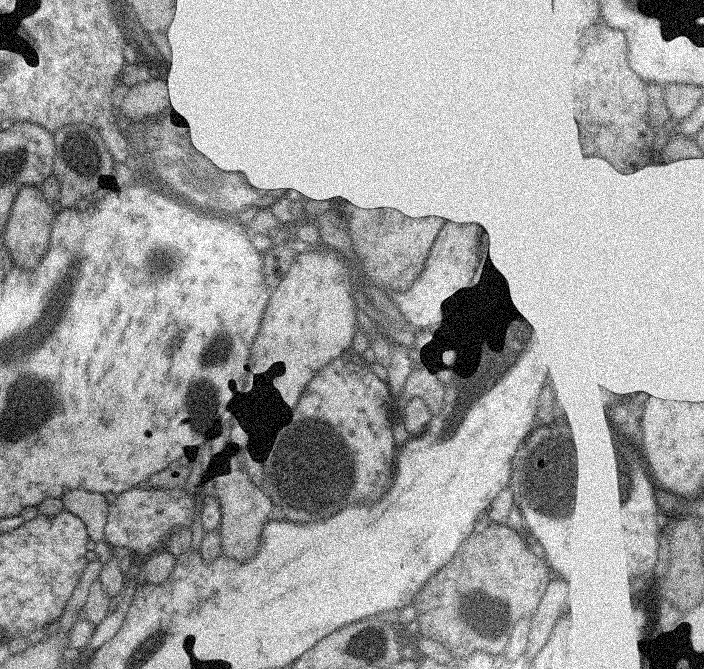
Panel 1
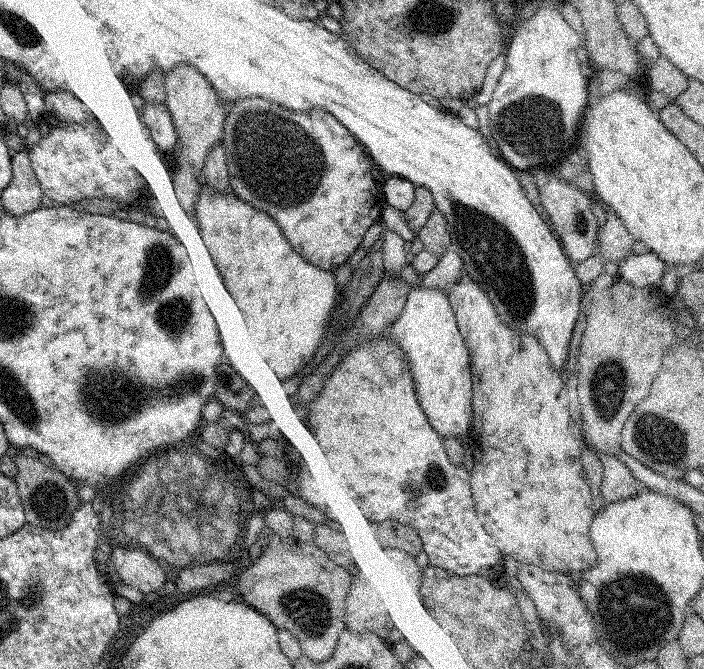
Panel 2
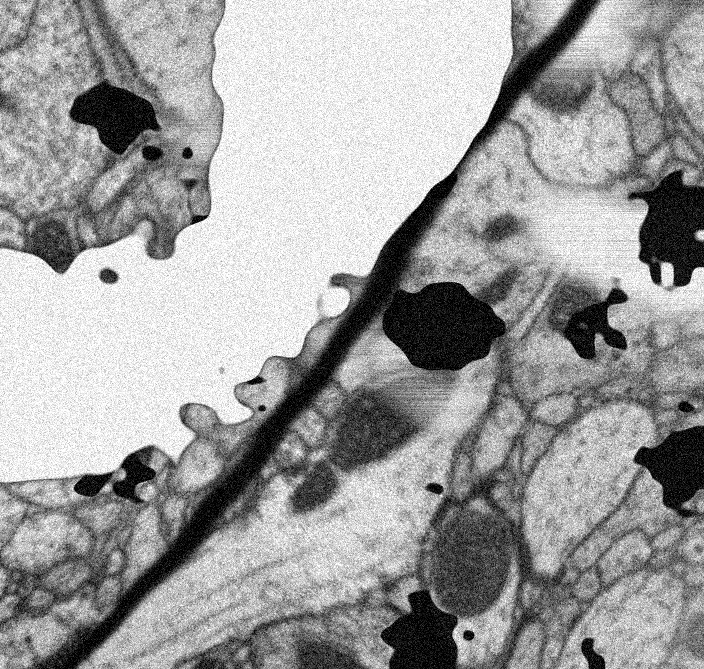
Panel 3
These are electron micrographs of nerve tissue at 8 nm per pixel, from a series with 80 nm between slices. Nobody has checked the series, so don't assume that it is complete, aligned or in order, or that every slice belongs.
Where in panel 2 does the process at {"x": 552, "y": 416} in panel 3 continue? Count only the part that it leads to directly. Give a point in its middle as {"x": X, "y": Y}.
{"x": 643, "y": 269}

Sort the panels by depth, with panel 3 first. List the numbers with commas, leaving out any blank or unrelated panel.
3, 1, 2

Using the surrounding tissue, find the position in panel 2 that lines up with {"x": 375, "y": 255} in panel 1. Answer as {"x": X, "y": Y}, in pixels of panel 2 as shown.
{"x": 352, "y": 394}

